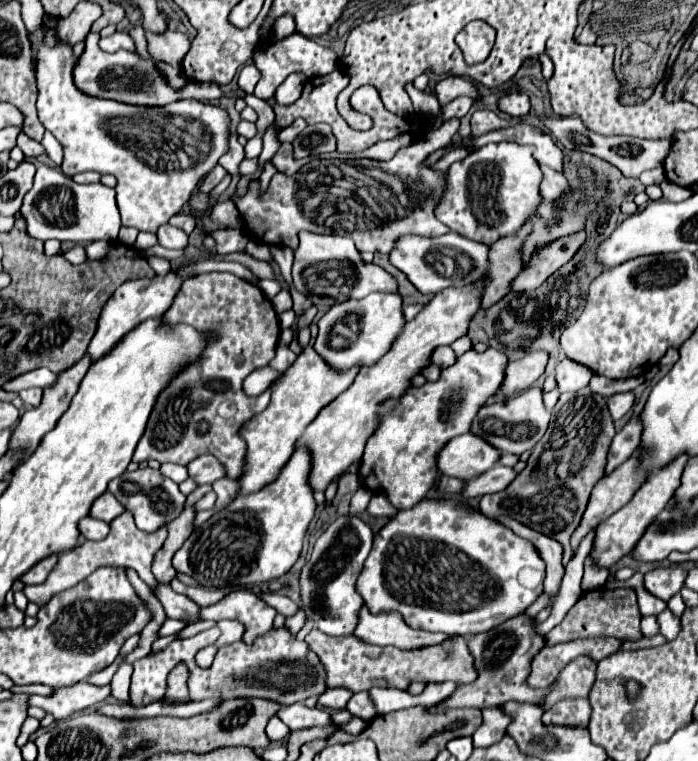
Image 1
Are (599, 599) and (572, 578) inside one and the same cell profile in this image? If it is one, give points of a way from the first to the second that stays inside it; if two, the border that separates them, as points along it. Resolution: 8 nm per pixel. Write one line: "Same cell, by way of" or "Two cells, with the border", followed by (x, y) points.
Two cells, with the border (543, 635), (546, 635), (550, 630), (553, 630), (558, 624), (562, 623), (568, 610), (578, 602), (583, 593)

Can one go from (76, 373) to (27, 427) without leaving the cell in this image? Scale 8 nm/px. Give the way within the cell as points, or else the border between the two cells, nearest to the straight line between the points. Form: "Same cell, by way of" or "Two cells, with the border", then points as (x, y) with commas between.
Same cell, by way of (31, 421)

